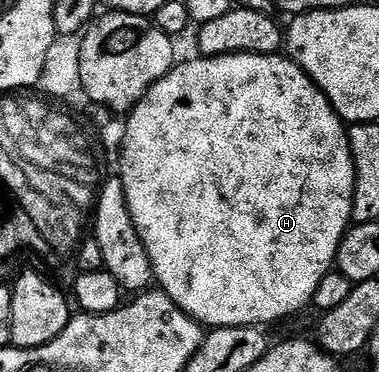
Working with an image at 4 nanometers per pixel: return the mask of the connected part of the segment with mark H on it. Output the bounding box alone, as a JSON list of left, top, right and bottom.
[119,52,355,329]

